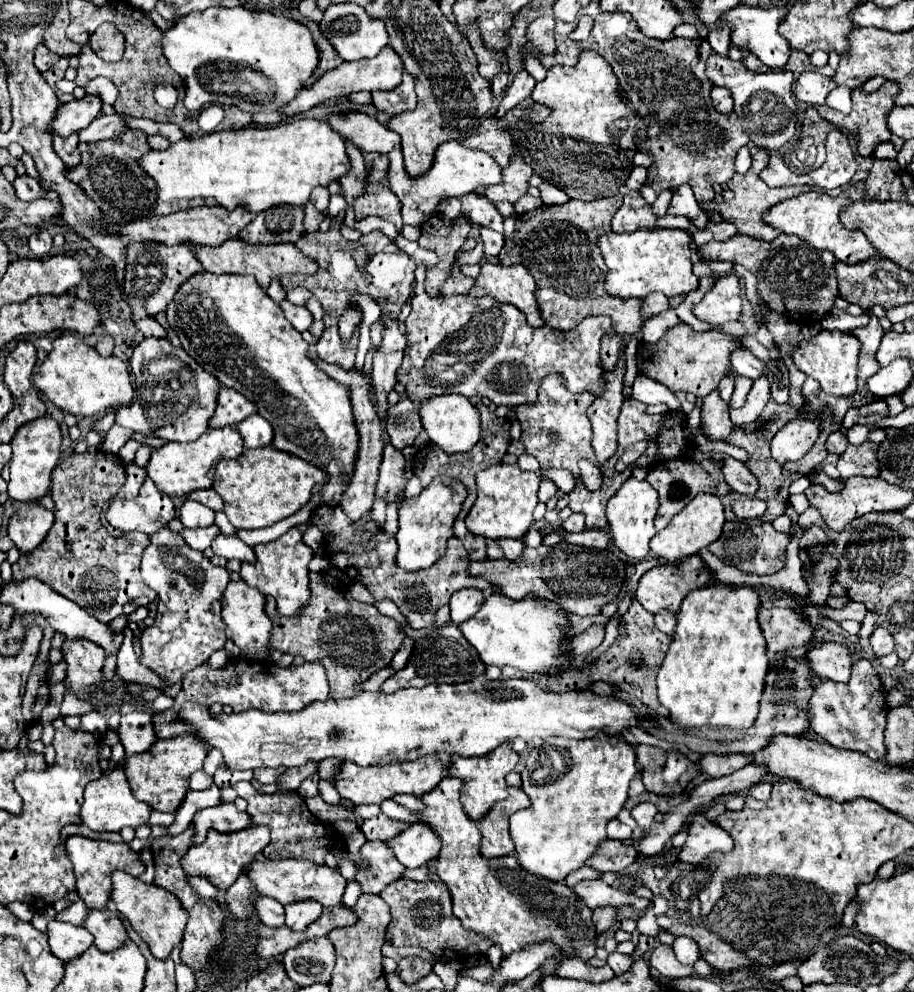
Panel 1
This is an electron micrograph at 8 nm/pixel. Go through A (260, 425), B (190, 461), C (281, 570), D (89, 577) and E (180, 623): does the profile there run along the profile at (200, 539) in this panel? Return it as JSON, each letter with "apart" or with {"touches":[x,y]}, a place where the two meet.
{"A":"apart","B":"apart","C":"apart","D":"apart","E":{"touches":[187,544]}}

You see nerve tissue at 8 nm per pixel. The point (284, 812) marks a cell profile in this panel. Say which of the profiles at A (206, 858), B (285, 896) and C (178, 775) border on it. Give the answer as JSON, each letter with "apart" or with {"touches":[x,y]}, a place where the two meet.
{"A":{"touches":[269,834]},"B":{"touches":[295,858]},"C":"apart"}

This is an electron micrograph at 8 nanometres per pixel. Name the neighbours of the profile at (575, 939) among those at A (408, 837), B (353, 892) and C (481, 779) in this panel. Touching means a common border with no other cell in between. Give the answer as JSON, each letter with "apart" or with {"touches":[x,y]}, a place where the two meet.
{"A":{"touches":[436,835]},"B":"apart","C":{"touches":[459,797]}}

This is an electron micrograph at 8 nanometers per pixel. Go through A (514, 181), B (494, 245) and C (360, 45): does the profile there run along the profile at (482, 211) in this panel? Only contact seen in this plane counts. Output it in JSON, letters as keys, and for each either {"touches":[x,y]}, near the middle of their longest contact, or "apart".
{"A":{"touches":[487,197]},"B":{"touches":[491,229]},"C":"apart"}

